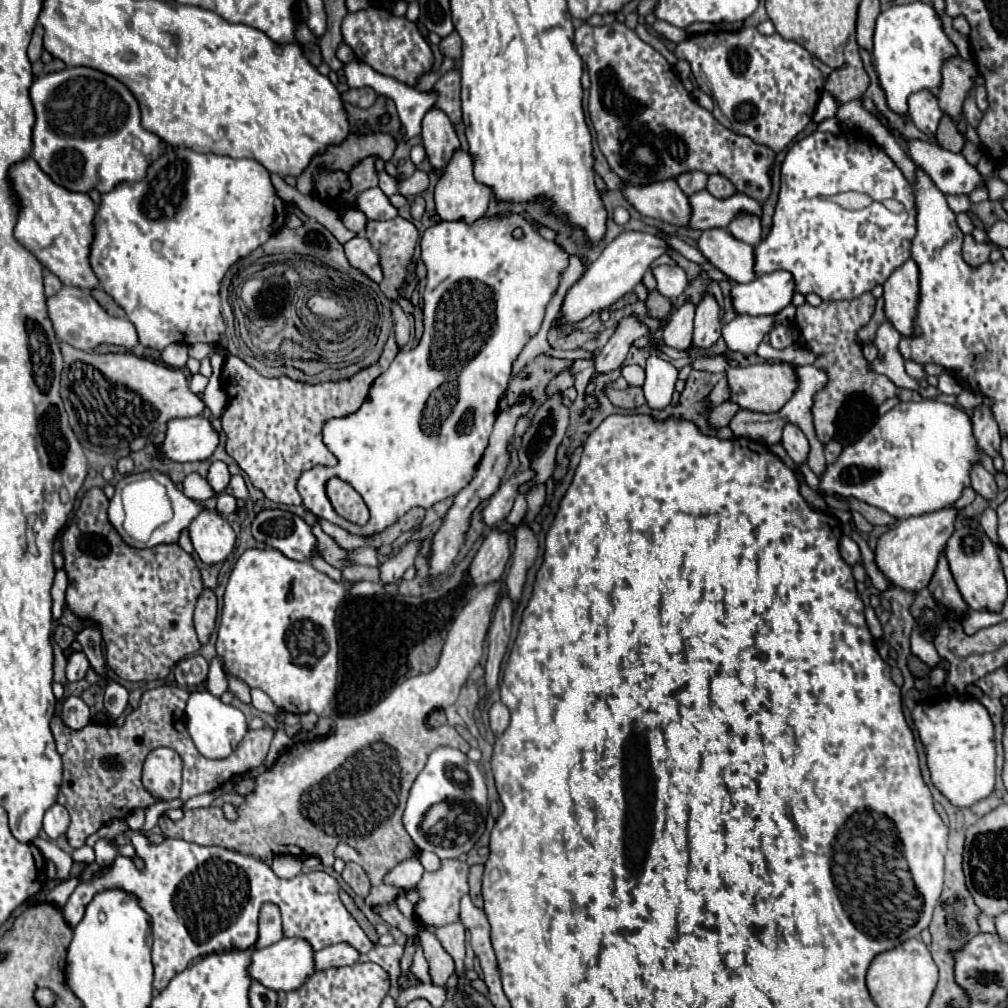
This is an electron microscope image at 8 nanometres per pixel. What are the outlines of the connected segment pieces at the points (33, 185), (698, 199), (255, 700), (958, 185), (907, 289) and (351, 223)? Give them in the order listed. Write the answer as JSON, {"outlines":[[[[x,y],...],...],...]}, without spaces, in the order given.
{"outlines":[[[[27,158],[11,166],[9,178],[21,206],[21,212],[15,224],[15,238],[27,250],[31,250],[37,256],[37,260],[45,268],[49,268],[65,286],[75,286],[85,290],[97,288],[99,280],[93,274],[89,264],[91,242],[95,238],[93,218],[95,218],[97,206],[93,204],[89,194],[77,194],[57,186],[37,166],[33,158]]],[[[701,190],[689,196],[689,206],[691,206],[691,218],[687,224],[689,230],[727,228],[737,210],[761,216],[761,204],[745,194],[733,194],[725,200],[719,200],[711,196],[707,190]]],[[[253,688],[253,690],[251,690],[251,704],[253,704],[257,710],[261,710],[261,712],[273,714],[277,720],[283,720],[283,716],[285,716],[285,712],[279,712],[277,706],[273,706],[271,698],[269,698],[263,690],[259,690],[259,688]]],[[[909,142],[909,152],[911,152],[911,158],[913,162],[923,168],[931,180],[935,182],[935,186],[943,192],[943,194],[971,194],[975,188],[981,188],[985,186],[985,176],[975,168],[971,166],[963,154],[955,154],[955,152],[949,152],[937,144],[931,144],[931,142]]],[[[913,260],[903,262],[883,284],[887,320],[901,334],[913,332],[913,318],[919,298],[919,270]]],[[[349,208],[349,210],[343,214],[343,224],[345,224],[347,230],[361,234],[361,232],[365,232],[367,218],[365,218],[365,214],[361,214],[361,210],[357,210],[357,208]]]]}

